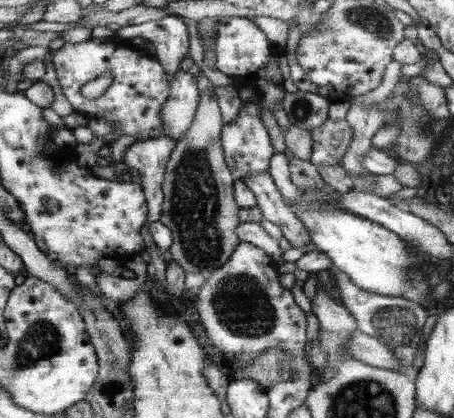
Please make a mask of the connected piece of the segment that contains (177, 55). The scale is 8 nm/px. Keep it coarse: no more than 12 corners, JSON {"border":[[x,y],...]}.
{"border":[[163,17],[114,31],[143,38],[174,76],[189,53],[189,31],[179,17]]}

